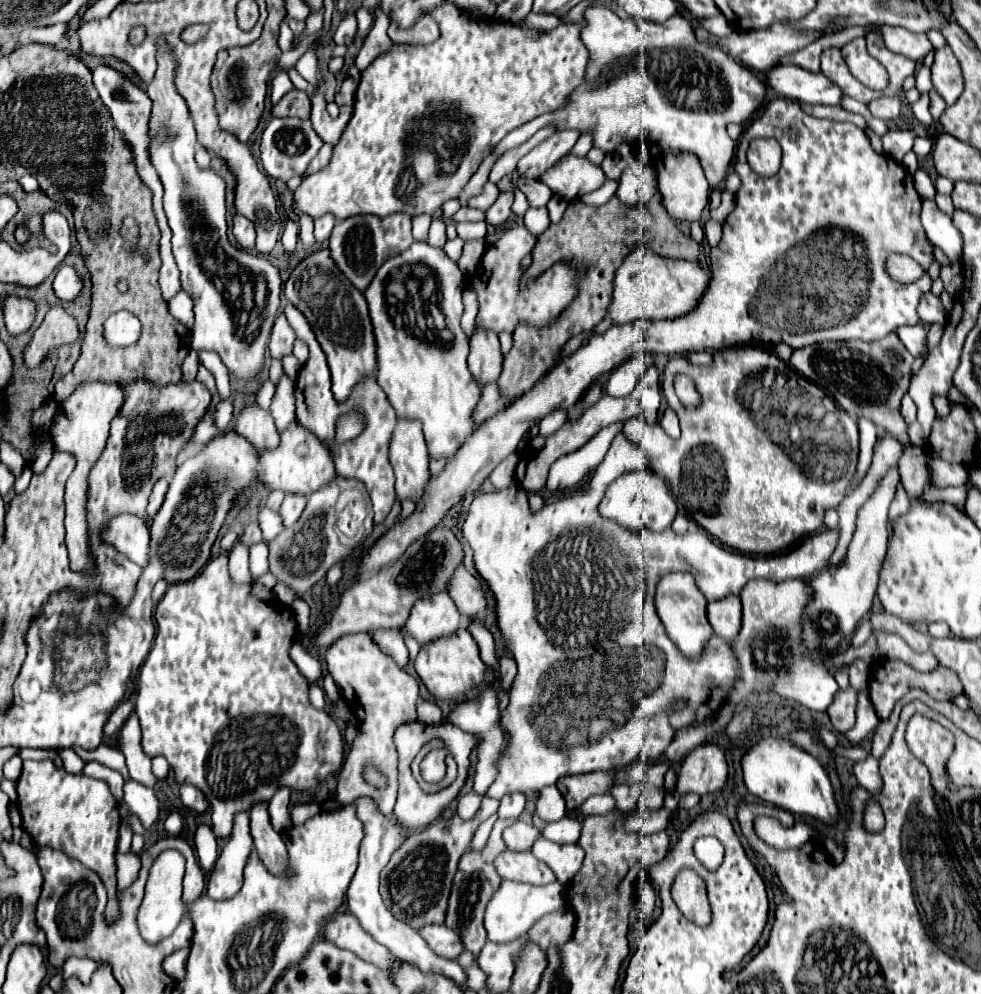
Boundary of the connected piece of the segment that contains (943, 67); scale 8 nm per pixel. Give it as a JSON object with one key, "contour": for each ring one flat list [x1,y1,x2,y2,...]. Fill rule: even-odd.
{"contour":[[949,46,935,50,935,62,931,66,931,80,933,88,945,100,947,106,955,104,957,98,965,90,965,80,961,74,961,66]]}

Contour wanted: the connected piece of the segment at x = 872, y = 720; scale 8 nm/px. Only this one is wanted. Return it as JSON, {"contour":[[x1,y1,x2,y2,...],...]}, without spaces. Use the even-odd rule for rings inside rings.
{"contour":[[860,691,858,695,858,705,856,713,856,723,851,732,847,732,845,736,857,744,859,740,863,740,875,726,877,726,877,716,875,716,875,710,871,706,871,701,869,699,868,693,866,691]]}

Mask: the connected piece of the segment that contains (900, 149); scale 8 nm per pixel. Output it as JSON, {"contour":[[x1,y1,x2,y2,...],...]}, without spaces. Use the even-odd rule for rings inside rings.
{"contour":[[889,130,883,140,883,150,887,156,893,156,897,162,903,162,903,156,913,148,917,134,915,130],[905,152,905,154,903,154]]}

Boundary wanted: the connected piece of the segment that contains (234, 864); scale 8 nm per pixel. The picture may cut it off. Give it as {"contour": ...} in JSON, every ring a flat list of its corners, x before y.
{"contour":[[237,812,233,818,233,832,225,844,221,856,215,862,215,868,209,878,207,896,211,900,229,900,243,886,243,866,251,852,251,834,249,834,249,816]]}

